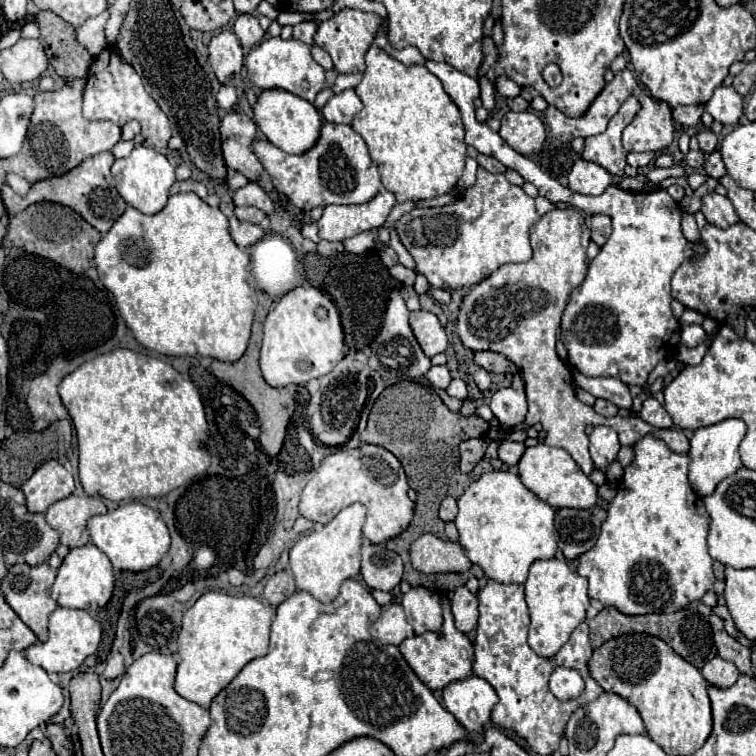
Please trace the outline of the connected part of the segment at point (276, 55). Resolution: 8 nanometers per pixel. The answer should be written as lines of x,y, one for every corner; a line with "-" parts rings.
269,37
269,39
261,41
259,45
255,45
249,51
249,55
245,59
245,67
247,67
249,81
255,87
259,87
261,91
283,89
309,103
315,101
315,95
325,85
325,69
311,57
311,47
297,39
283,41
281,37

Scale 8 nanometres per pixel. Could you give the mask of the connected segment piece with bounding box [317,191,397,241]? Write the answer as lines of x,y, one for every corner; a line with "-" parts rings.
381,191
363,205
327,205
323,217
317,221
319,237
327,241
345,241
363,231
379,229
395,203
391,191

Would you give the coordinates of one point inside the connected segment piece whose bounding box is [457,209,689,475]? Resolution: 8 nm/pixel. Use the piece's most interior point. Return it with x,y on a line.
516,311

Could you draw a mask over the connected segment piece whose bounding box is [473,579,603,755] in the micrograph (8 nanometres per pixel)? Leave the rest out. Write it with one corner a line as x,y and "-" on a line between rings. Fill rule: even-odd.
493,579
487,581
483,589
477,593
479,597
479,621
475,635
475,659
473,673
491,683
497,691
499,701
491,711
491,721
499,727
513,729
519,737
523,737
539,755
549,755
559,747
559,739
565,731
565,723
577,707
591,703
595,697
603,693
599,683
589,675
587,661
593,653
589,643
589,627
581,623
569,637
569,641
553,655
541,657
527,643
527,625
529,625
529,609
525,603
525,587
523,585
503,585
-
565,665
577,669
583,675
585,691
571,703
559,701
549,691
549,675
555,667

